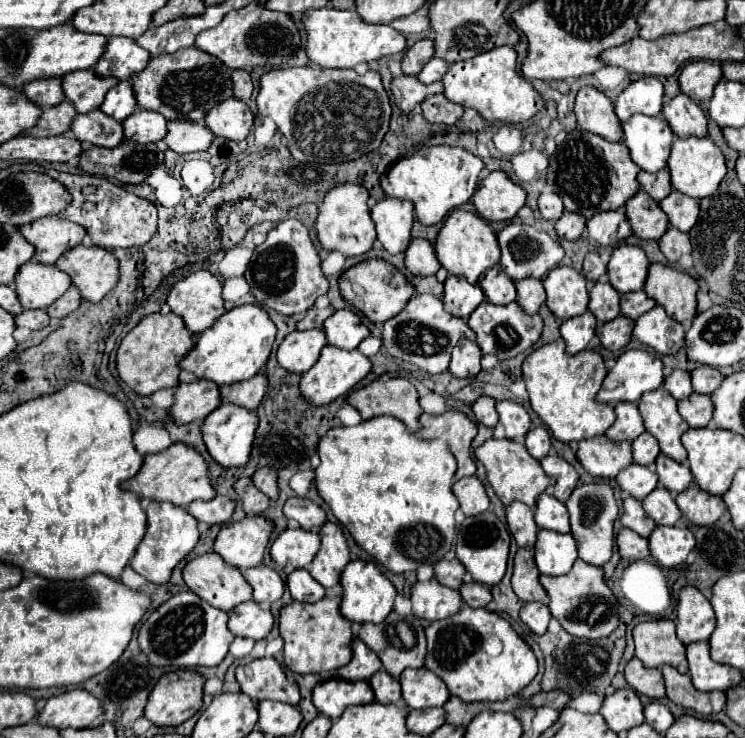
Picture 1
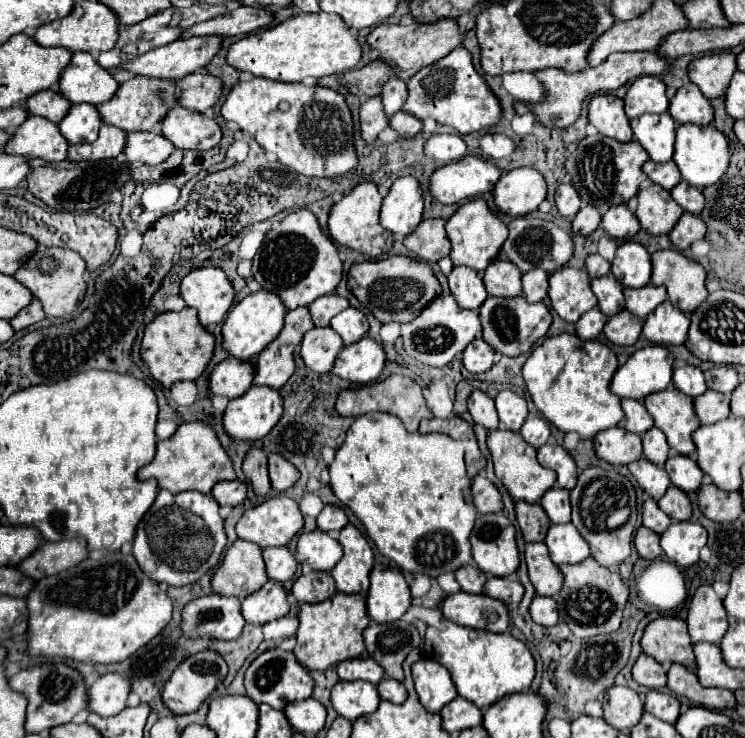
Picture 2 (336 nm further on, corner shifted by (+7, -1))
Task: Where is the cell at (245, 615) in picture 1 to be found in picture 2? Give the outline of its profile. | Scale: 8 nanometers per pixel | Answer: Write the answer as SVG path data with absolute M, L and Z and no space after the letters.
M268 580L258 592L242 600L242 616L248 624L262 626L286 616L290 610L282 584Z

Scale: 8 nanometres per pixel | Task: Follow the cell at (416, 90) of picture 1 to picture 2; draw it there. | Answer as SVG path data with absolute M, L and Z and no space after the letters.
M372 96L366 98L360 106L360 128L362 128L362 138L372 144L378 134L388 128L388 116L384 112L382 96Z

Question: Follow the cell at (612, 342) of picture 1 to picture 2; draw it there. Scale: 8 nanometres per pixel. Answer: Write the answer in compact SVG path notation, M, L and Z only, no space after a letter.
M622 310L616 316L608 318L604 334L616 346L632 346L642 332L642 324L644 324L642 318L630 314L628 310Z

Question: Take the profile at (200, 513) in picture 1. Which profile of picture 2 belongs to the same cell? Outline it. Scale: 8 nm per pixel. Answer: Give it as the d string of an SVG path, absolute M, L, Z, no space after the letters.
M240 480L220 482L212 488L212 496L220 506L238 506L246 498L246 484Z

